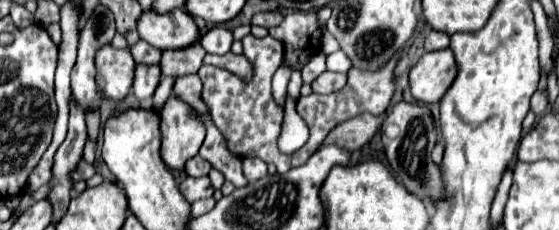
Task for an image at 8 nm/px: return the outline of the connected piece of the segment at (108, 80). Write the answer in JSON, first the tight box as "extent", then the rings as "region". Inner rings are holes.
{"extent":[96,44,136,102],"region":[[[110,44],[102,46],[96,54],[96,84],[106,98],[116,102],[128,96],[134,82],[136,62],[128,50],[116,50]]]}

